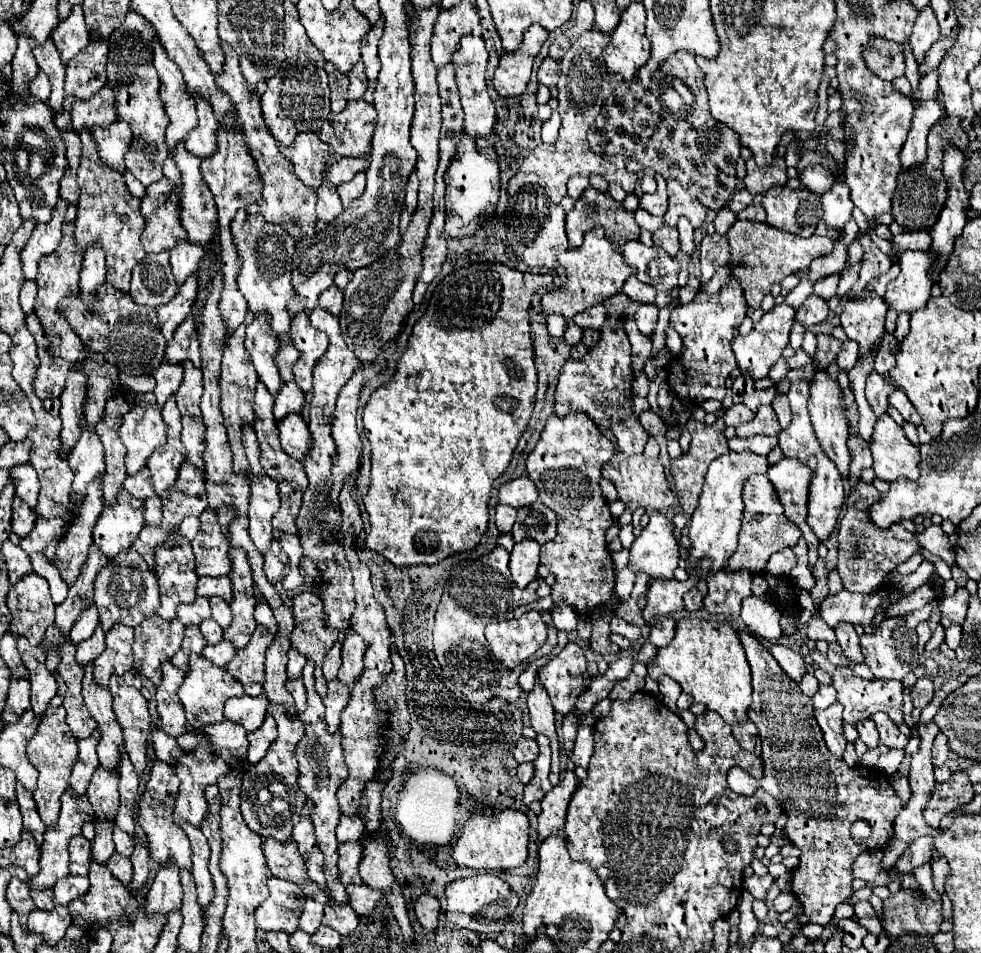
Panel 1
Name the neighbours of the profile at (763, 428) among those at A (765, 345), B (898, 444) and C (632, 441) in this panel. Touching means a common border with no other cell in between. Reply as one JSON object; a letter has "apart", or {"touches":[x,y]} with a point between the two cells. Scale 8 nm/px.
{"A":"apart","B":"apart","C":"apart"}

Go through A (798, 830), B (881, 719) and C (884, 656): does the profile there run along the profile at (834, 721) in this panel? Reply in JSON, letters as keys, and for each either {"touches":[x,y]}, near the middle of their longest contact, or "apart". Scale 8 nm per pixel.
{"A":{"touches":[822,737]},"B":"apart","C":"apart"}

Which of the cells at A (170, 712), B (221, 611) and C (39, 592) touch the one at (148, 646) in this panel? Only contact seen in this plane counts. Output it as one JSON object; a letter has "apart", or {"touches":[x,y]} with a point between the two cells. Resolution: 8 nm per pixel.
{"A":{"touches":[160,673]},"B":"apart","C":"apart"}

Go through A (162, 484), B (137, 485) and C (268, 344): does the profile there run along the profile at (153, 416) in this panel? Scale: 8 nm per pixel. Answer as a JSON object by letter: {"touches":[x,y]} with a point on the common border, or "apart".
{"A":{"touches":[165,435]},"B":{"touches":[137,472]},"C":"apart"}

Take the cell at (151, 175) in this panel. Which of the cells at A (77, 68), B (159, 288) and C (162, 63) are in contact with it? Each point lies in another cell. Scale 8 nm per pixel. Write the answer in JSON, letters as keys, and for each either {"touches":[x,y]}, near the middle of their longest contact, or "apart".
{"A":{"touches":[107,60]},"B":"apart","C":{"touches":[159,94]}}

